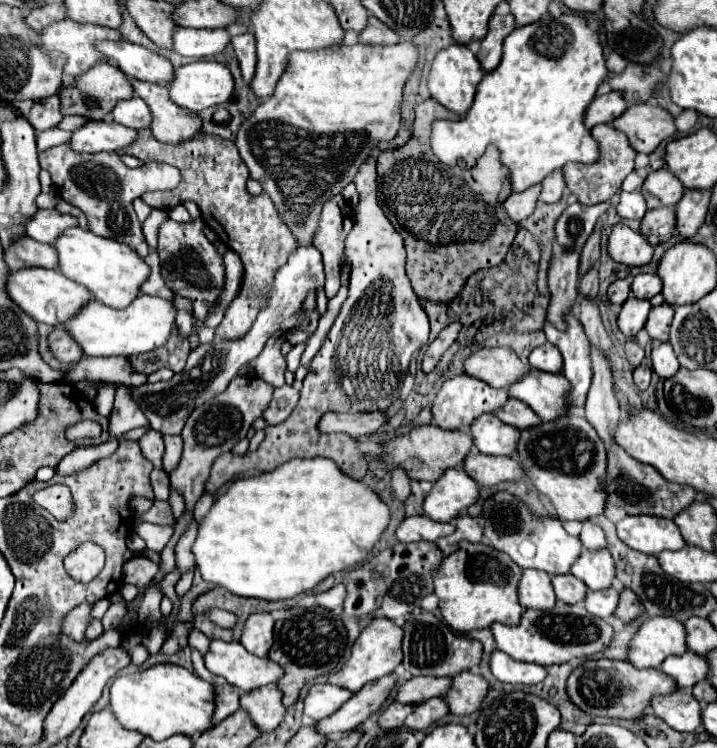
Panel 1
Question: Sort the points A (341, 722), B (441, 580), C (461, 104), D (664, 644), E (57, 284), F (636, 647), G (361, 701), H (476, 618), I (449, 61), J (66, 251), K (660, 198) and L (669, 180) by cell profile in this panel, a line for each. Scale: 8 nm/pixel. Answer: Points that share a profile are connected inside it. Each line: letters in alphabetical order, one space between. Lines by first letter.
A G
B H
C I
D F
E
J
K L

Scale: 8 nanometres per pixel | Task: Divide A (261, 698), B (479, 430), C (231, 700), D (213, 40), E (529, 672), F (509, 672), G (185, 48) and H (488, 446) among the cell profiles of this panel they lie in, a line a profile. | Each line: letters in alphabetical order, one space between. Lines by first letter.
A
B H
C
D G
E F

